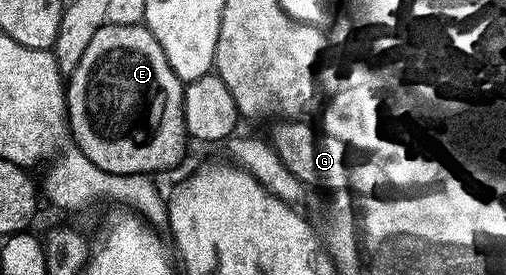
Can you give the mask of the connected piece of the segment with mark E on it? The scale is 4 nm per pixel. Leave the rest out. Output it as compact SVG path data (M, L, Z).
M105 23L95 30L95 38L87 45L79 66L67 77L65 106L69 131L73 140L99 166L99 170L126 176L127 174L158 174L173 168L185 152L185 119L183 118L183 82L171 70L163 48L144 23L135 26L115 26Z

